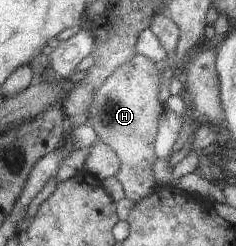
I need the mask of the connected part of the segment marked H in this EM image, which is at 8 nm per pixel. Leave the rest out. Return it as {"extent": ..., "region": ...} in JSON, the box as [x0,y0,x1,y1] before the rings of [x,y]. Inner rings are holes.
{"extent":[89,54,165,203],"region":[[[137,54],[136,58],[116,68],[116,72],[96,91],[90,106],[89,124],[102,142],[117,151],[121,167],[115,178],[121,183],[125,196],[133,203],[148,199],[158,185],[154,174],[154,164],[158,159],[154,143],[162,118],[160,83],[165,74],[156,68],[156,61]]]}

